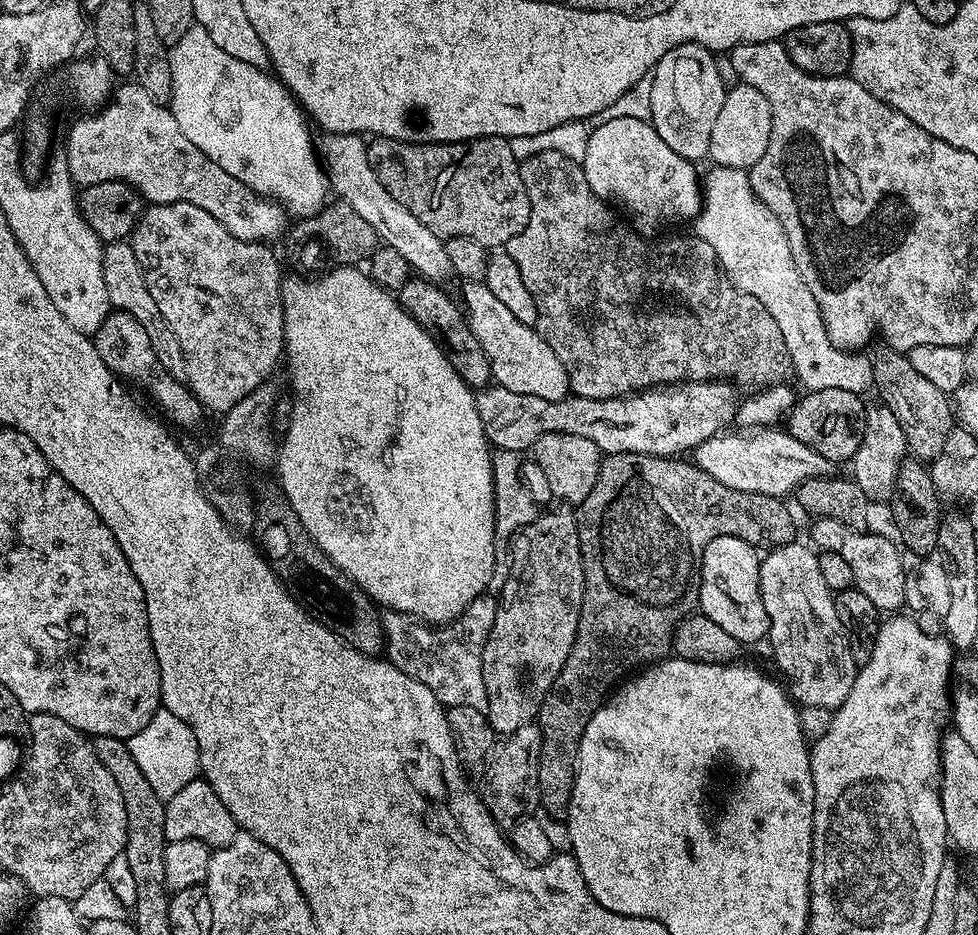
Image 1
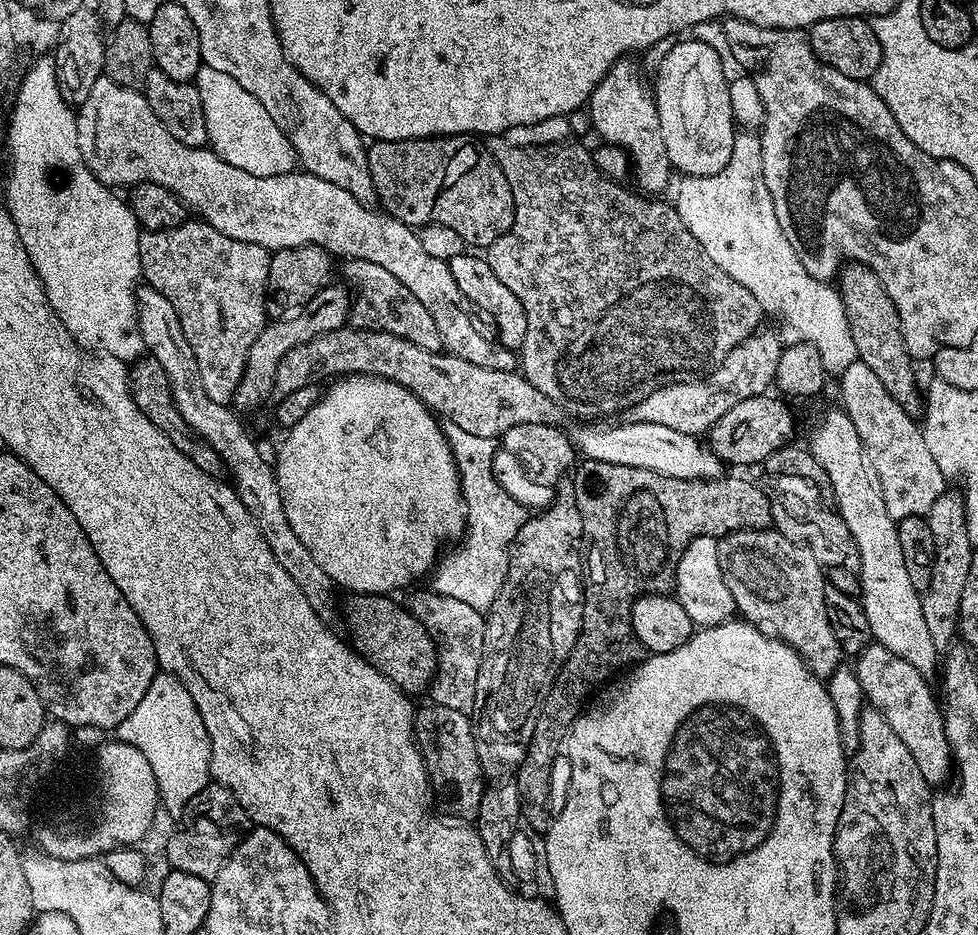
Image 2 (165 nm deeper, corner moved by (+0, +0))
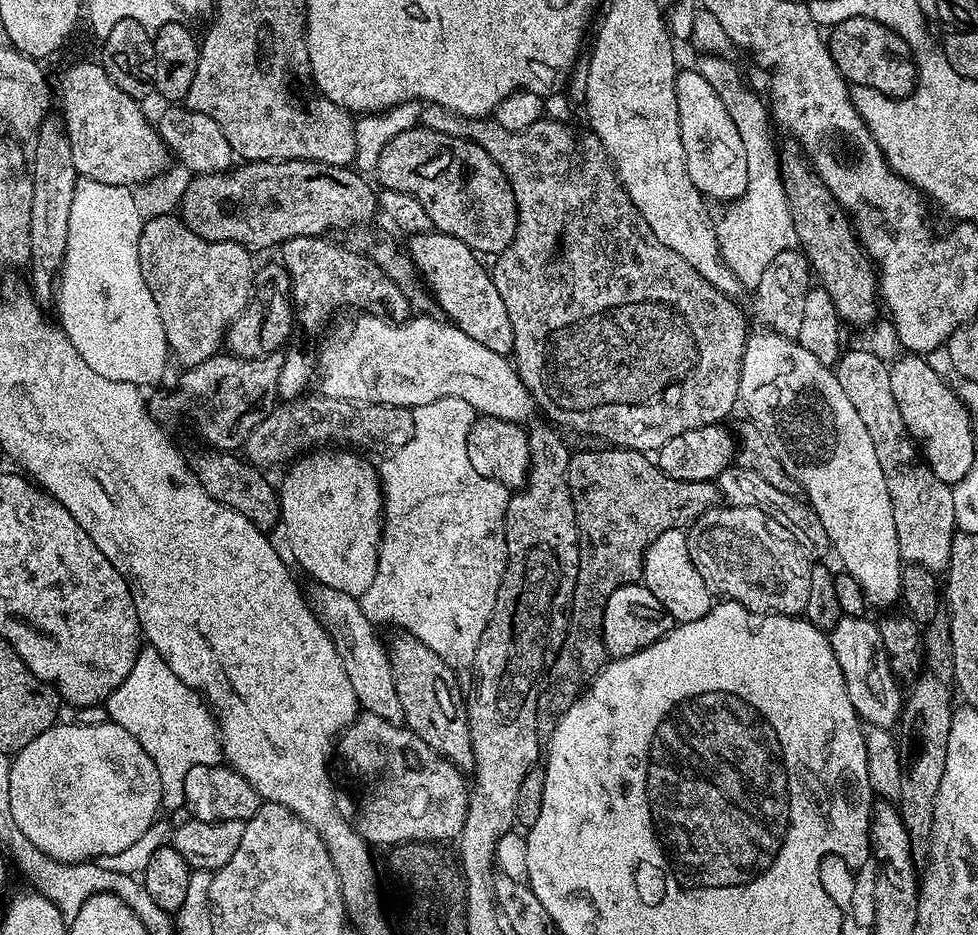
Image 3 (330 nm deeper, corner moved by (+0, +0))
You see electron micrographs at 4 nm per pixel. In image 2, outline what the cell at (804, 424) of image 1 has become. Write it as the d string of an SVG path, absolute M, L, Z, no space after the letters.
M765 394L754 398L742 398L738 406L726 410L722 418L707 433L706 440L712 453L723 460L725 465L758 464L763 465L768 456L774 454L786 442L793 439L796 432L796 420L788 409L787 399L779 395Z

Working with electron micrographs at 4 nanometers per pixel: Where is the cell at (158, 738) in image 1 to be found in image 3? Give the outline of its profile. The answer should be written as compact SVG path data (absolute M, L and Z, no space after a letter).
M150 646L141 647L130 674L126 674L126 682L108 695L107 708L107 719L133 736L138 746L150 754L154 766L158 766L158 782L162 782L160 807L165 813L185 807L184 783L186 774L190 774L194 766L221 763L220 725L207 700L186 686L186 682L166 666L162 654Z

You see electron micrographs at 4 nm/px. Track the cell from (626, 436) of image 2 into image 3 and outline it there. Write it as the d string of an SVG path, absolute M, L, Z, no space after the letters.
M368 314L357 315L360 317L349 326L348 332L336 333L321 346L320 356L318 352L319 395L342 398L352 404L389 404L410 409L449 396L470 402L480 416L502 418L519 425L537 415L536 400L516 373L515 363L509 357L494 354L494 350L482 346L482 342L474 342L474 338L467 336L455 324L443 319L435 320L432 316L413 315L403 322L393 322L379 314L364 315Z

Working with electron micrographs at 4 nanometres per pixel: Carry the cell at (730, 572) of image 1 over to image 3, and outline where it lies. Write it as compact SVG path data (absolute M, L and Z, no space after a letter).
M671 528L658 538L654 538L652 545L644 552L644 575L642 583L645 588L662 602L662 606L673 618L673 621L685 624L694 622L705 616L714 603L714 594L702 582L702 574L698 574L698 566L690 558L687 531Z

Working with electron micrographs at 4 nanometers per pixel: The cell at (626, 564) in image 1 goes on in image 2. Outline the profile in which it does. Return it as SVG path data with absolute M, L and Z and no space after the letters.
M581 459L575 465L570 479L578 502L578 514L582 514L586 541L584 613L580 623L580 637L576 640L574 650L566 658L562 670L544 698L548 704L548 716L544 716L540 732L534 732L530 738L524 760L514 773L514 783L520 795L520 815L523 823L528 823L527 827L533 833L547 833L548 827L552 825L554 808L548 805L552 800L552 771L556 768L556 759L559 756L561 759L572 723L584 711L593 693L605 682L611 681L621 671L619 668L623 664L632 666L645 659L646 649L632 635L633 602L640 596L662 596L675 589L676 567L686 546L694 538L719 538L729 532L741 532L747 528L768 530L773 527L772 507L767 491L763 487L759 488L752 480L727 476L714 480L683 480L654 474L654 470L642 470L638 466L618 466L614 462Z

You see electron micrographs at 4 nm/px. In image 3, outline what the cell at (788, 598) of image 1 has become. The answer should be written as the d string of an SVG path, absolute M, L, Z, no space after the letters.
M717 506L709 508L692 521L687 534L690 558L694 566L698 566L698 574L702 574L702 582L706 582L706 586L717 597L733 600L743 608L761 614L800 616L803 613L810 598L810 570L813 561L805 548L792 537L790 530L778 526L774 518L753 508Z

